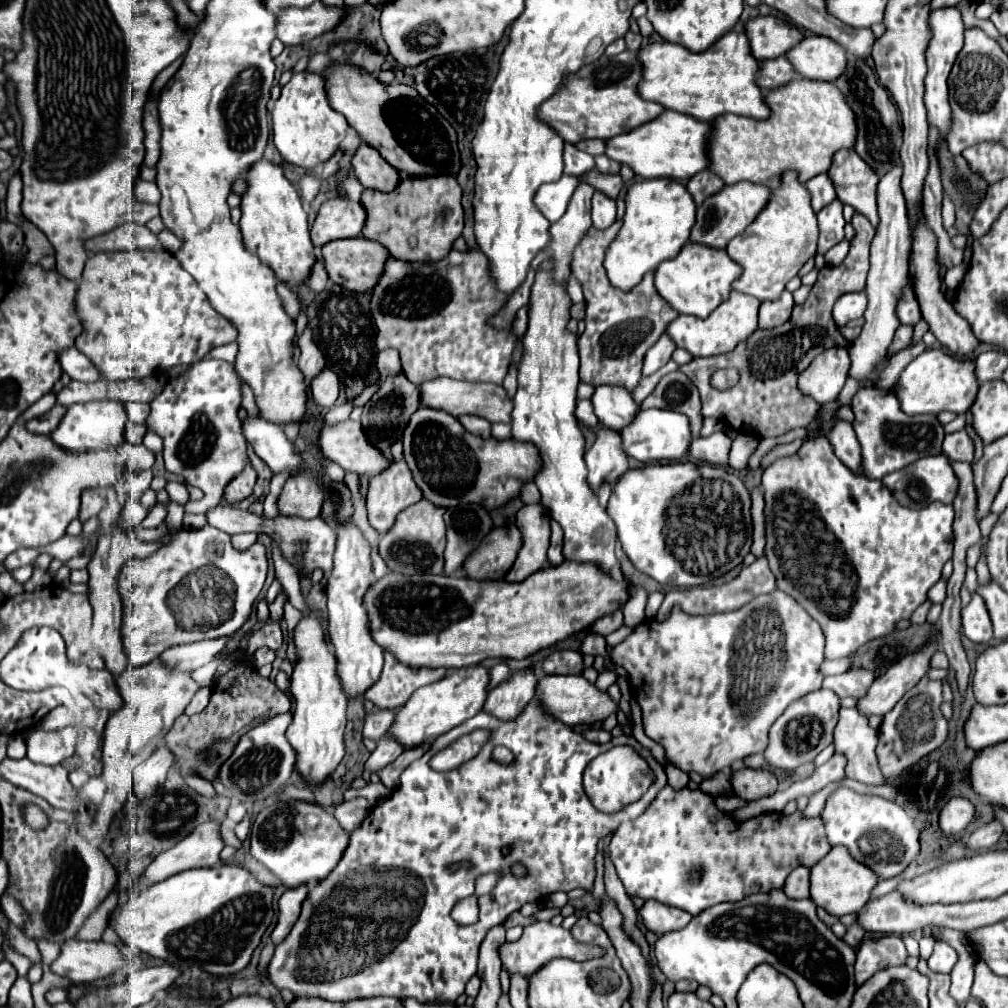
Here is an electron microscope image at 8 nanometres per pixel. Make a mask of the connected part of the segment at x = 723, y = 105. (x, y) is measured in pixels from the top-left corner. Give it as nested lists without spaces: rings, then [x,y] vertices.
[[[729,31],[703,53],[691,53],[689,49],[683,49],[683,45],[667,41],[647,43],[637,51],[637,57],[643,65],[643,75],[637,85],[639,95],[665,109],[691,115],[705,123],[715,121],[715,117],[723,113],[753,119],[765,119],[769,115],[763,95],[755,85],[759,61],[751,57],[749,41],[743,33]]]

